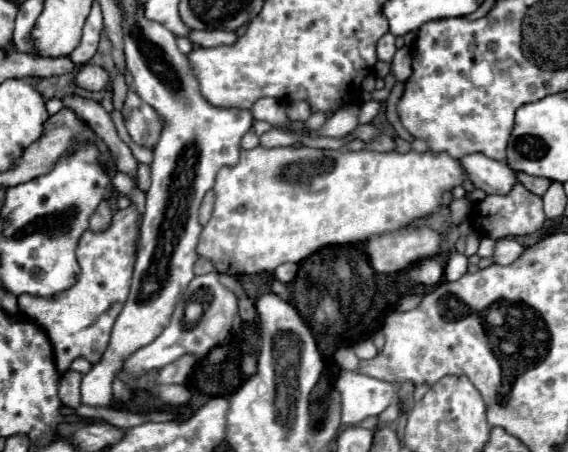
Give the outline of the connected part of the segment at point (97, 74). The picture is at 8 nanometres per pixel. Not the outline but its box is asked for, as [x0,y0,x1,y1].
[74,63,108,91]

